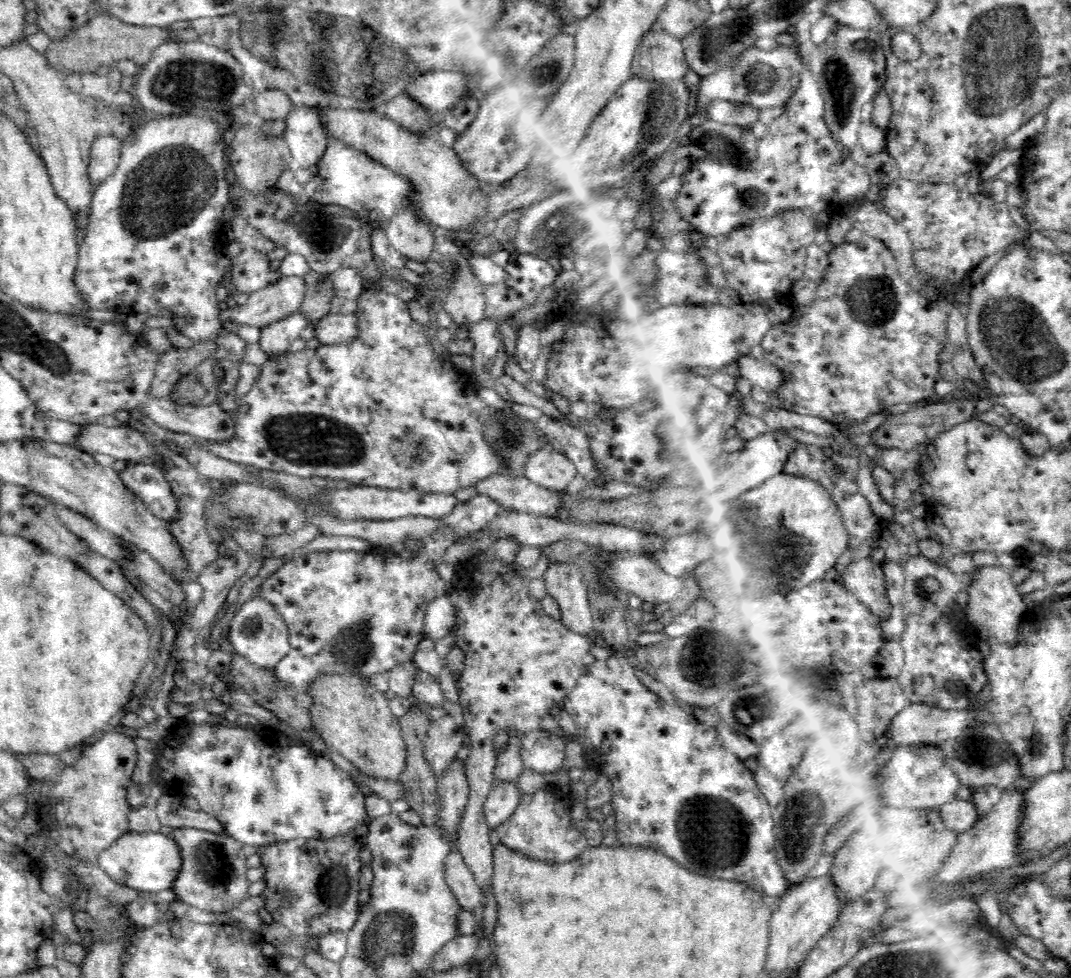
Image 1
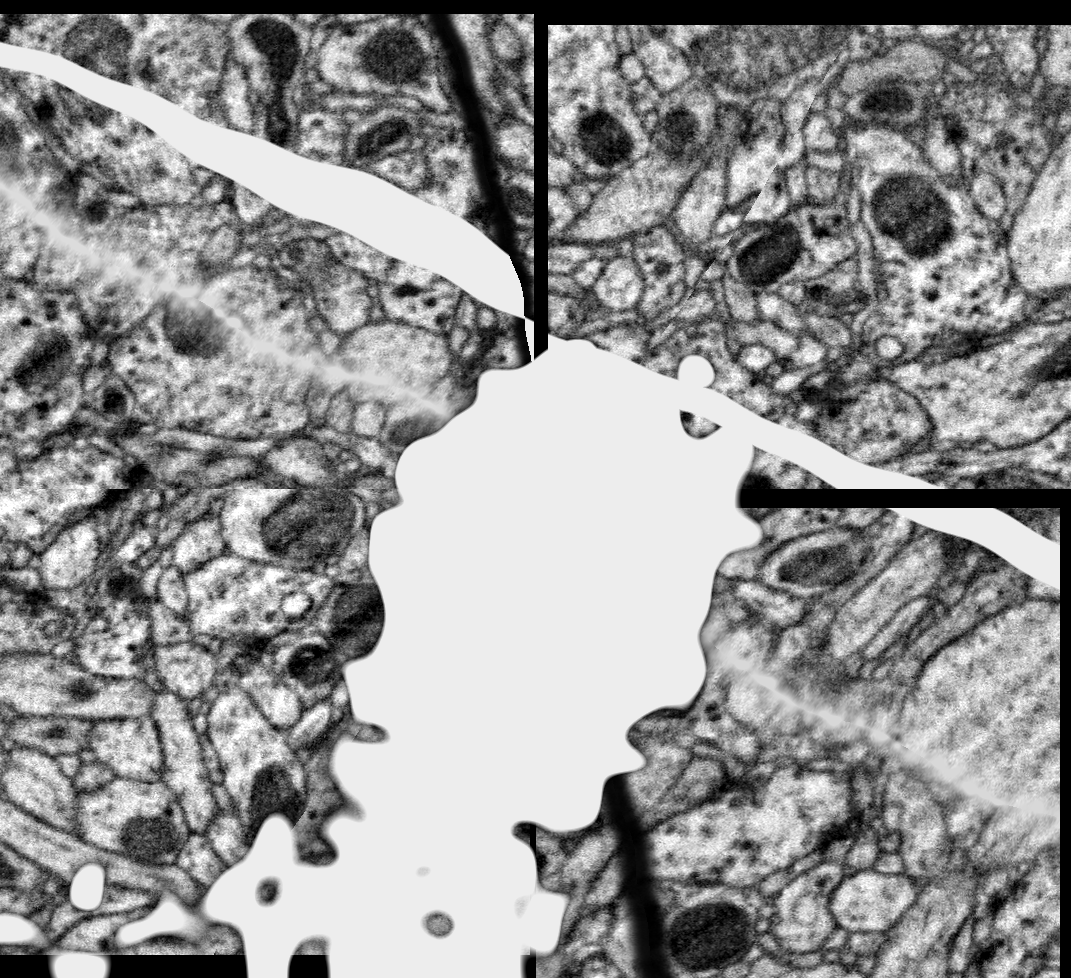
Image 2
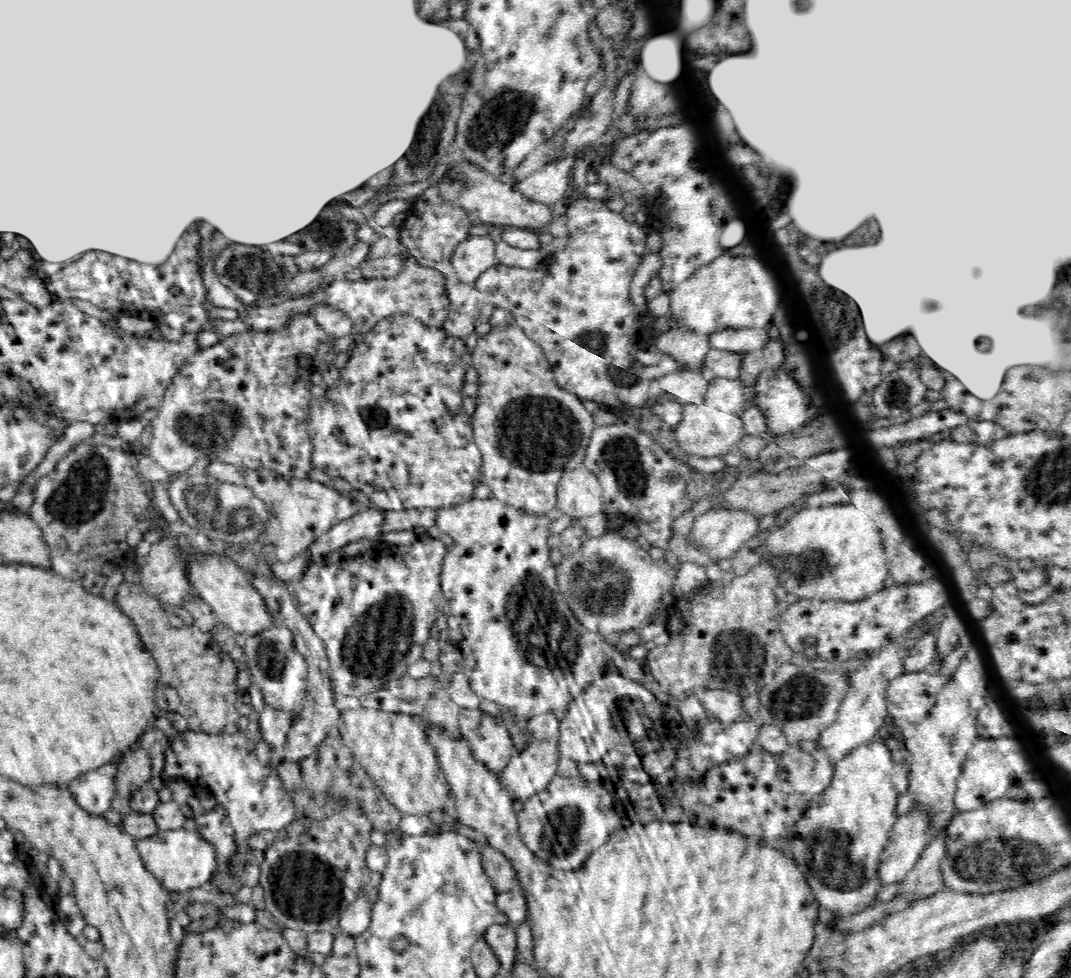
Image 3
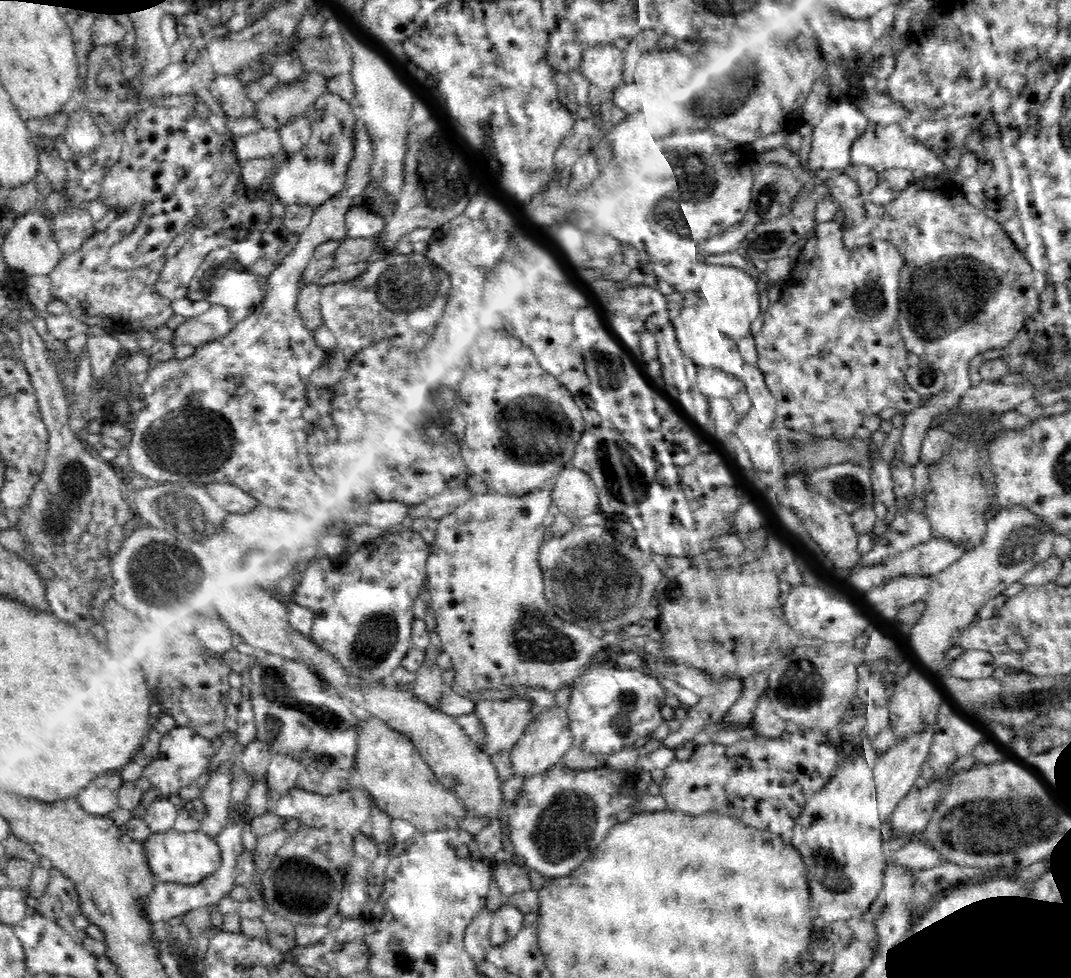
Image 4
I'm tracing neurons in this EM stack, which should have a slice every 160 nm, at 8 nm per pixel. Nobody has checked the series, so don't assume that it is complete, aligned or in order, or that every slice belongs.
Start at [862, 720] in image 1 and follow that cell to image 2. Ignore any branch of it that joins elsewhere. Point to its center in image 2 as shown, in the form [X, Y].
[185, 669]

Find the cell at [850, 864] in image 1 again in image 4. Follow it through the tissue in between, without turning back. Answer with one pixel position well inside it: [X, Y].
[1017, 542]

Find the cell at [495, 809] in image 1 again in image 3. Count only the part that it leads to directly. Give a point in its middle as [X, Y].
[529, 772]

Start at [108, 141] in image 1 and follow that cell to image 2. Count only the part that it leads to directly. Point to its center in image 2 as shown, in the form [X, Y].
[984, 190]

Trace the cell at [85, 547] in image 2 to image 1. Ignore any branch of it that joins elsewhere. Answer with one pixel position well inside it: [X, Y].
[995, 605]

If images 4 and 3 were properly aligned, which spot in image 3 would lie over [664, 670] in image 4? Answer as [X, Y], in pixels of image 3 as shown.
[665, 678]

